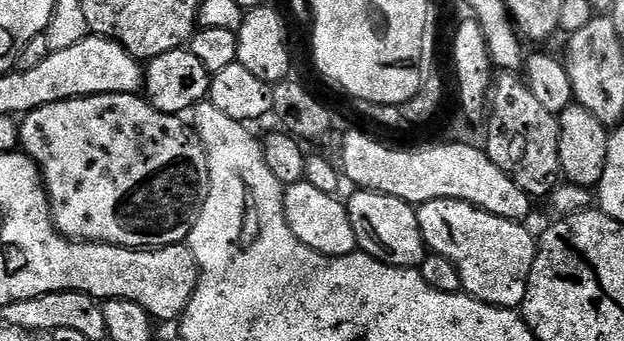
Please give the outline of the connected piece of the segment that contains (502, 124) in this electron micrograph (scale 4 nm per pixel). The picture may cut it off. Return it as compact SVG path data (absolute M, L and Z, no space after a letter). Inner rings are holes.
M501 70L493 77L491 95L487 100L488 120L483 150L491 162L495 162L495 166L499 166L499 170L503 170L503 174L507 174L511 182L515 182L515 186L523 189L530 198L548 197L562 179L559 162L560 119L535 99L535 94L531 94L517 72Z

